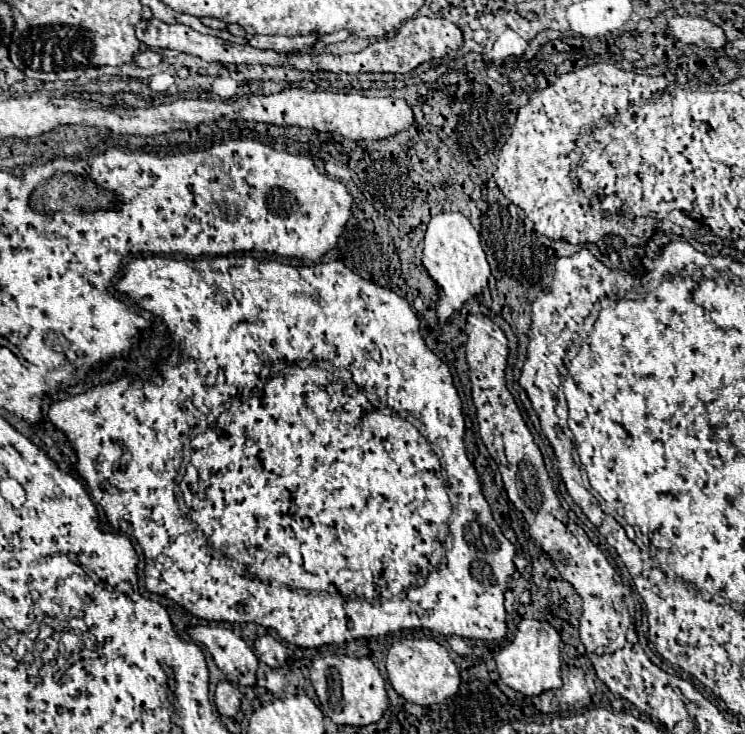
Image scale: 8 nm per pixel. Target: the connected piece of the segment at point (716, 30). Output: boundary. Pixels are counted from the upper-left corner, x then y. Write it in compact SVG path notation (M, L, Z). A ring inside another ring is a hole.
M673 16L669 20L667 34L685 44L695 44L699 48L709 48L709 50L719 50L727 44L725 32L705 18Z

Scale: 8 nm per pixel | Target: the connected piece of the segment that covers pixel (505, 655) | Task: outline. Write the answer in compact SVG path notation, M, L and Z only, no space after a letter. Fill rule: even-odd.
M523 620L519 624L513 642L497 654L495 662L501 680L509 688L525 696L539 696L547 690L557 690L563 684L561 682L561 638L549 622Z

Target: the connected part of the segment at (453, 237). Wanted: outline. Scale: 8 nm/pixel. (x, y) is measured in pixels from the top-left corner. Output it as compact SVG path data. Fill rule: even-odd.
M443 212L431 218L425 232L425 250L421 260L429 276L441 288L441 302L437 302L439 322L449 320L451 314L467 302L467 298L477 296L487 286L487 278L491 274L479 232L461 212Z

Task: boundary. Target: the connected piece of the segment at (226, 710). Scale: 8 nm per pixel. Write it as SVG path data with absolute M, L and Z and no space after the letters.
M231 682L217 684L215 706L217 706L217 712L221 716L233 718L239 712L239 706L241 706L241 692L239 688L235 684L231 684Z

